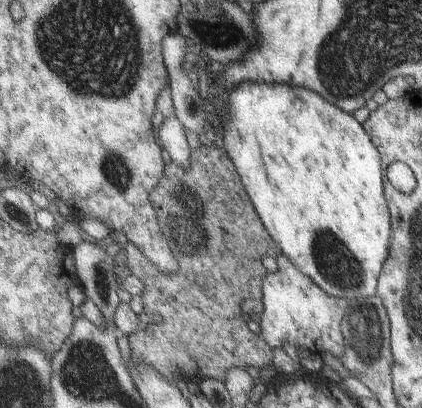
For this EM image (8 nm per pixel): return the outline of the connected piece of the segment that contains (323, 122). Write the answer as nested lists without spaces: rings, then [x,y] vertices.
[[[242,83],[234,91],[228,93],[228,113],[225,115],[222,128],[223,150],[233,163],[240,181],[246,189],[247,197],[251,201],[261,224],[276,244],[280,255],[284,256],[302,275],[309,277],[321,288],[326,295],[340,298],[350,305],[360,304],[360,300],[376,295],[377,279],[379,278],[384,259],[388,257],[390,243],[390,217],[384,201],[382,191],[382,176],[384,171],[380,167],[378,150],[370,139],[366,139],[366,132],[346,112],[336,109],[334,105],[326,103],[320,95],[286,85],[256,85],[256,83]]]

